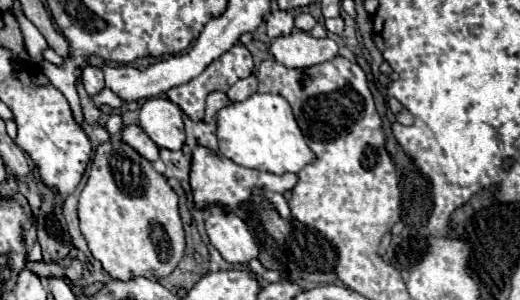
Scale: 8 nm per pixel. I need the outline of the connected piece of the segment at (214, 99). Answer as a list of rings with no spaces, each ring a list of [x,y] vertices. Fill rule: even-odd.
[[[214,91],[208,95],[206,99],[206,113],[204,113],[204,123],[212,123],[216,119],[216,113],[228,103],[228,97],[226,93],[220,93],[220,91]]]

